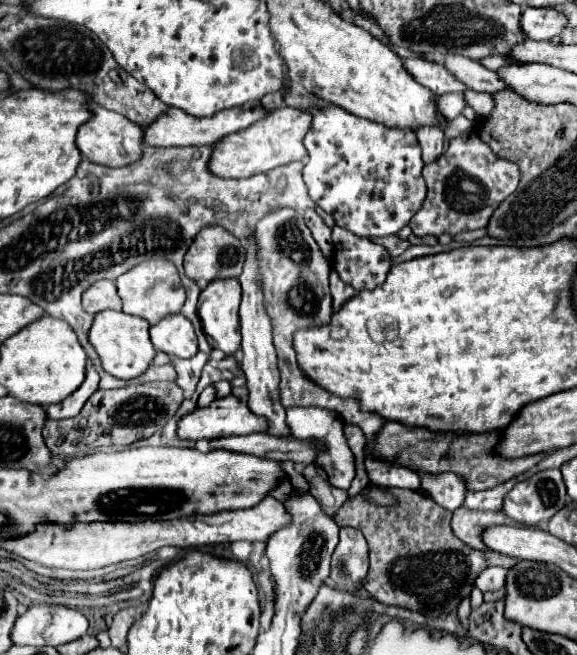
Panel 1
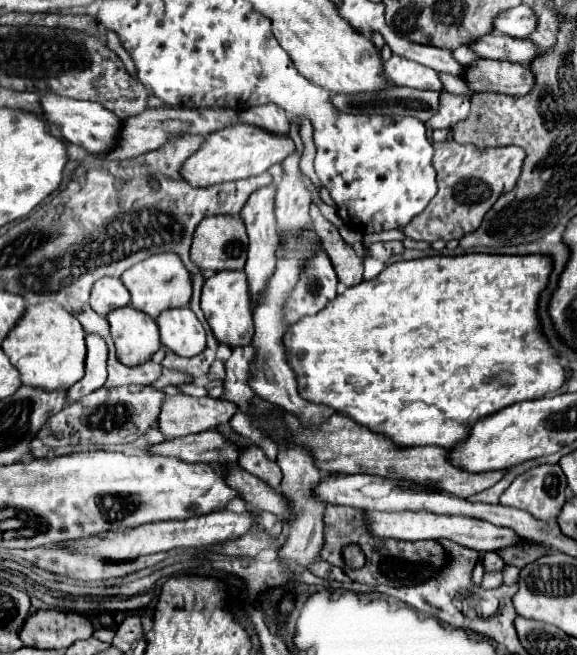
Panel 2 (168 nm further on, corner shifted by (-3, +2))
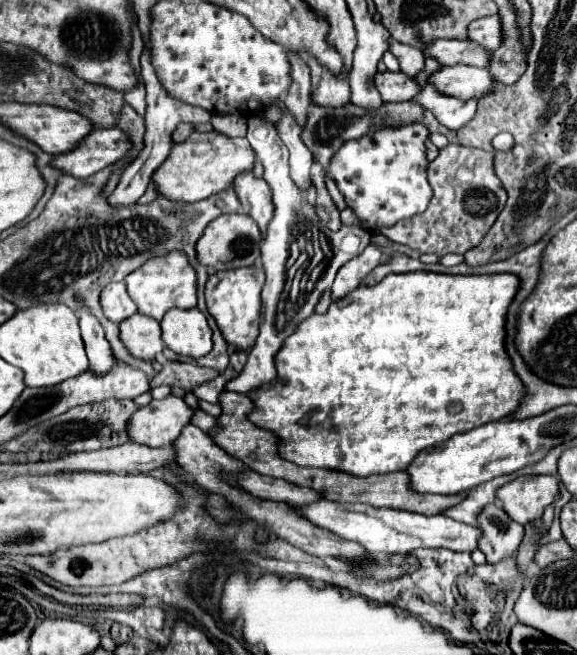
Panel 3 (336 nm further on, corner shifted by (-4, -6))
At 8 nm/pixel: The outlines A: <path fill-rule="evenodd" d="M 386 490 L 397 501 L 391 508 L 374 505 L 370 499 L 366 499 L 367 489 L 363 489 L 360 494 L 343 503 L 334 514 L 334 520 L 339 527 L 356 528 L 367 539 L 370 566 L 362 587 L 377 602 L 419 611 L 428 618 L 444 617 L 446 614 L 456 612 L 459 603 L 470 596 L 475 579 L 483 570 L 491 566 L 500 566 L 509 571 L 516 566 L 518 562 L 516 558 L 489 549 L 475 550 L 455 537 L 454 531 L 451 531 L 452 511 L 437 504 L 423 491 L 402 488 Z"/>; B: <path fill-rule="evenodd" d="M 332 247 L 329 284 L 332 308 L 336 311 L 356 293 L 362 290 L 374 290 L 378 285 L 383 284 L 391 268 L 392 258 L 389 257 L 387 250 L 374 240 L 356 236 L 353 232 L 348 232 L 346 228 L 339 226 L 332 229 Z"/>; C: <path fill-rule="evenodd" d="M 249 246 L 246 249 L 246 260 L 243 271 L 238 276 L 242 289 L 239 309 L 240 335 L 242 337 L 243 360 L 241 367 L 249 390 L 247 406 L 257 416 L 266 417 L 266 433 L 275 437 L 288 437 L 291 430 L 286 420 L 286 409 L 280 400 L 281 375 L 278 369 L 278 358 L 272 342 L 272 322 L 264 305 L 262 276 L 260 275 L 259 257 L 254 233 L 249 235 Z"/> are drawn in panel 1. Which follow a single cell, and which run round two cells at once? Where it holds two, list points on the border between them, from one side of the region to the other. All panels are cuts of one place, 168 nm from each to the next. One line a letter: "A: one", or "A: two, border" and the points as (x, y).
A: one
B: two, border (331, 265), (339, 277), (356, 292)
C: one

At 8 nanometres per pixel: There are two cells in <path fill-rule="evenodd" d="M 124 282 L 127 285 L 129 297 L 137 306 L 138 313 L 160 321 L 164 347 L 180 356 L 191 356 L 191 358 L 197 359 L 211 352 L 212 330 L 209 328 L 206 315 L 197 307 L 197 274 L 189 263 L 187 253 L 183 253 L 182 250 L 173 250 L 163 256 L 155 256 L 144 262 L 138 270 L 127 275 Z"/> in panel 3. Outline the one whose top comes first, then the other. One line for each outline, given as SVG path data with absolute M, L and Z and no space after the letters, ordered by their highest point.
M173 250L163 256L155 256L144 262L138 270L125 277L129 297L137 306L138 313L160 321L171 309L197 307L197 274L189 263L187 253Z
M198 307L167 311L160 320L164 347L180 356L197 359L209 354L212 330L205 316Z

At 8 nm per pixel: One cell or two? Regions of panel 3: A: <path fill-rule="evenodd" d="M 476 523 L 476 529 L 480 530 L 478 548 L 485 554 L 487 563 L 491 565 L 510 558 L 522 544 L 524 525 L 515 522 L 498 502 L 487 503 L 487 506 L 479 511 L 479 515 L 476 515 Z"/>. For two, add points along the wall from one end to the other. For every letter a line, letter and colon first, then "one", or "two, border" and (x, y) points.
A: one

